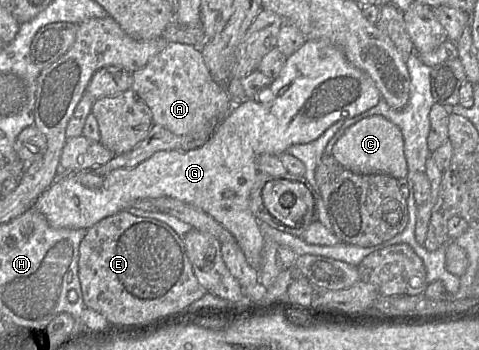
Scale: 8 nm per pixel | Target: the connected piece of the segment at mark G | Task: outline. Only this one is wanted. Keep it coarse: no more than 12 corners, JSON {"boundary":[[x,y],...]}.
{"boundary":[[307,40],[200,147],[156,152],[99,189],[59,176],[34,207],[89,229],[172,197],[259,268],[257,157],[314,141],[381,98]]}

